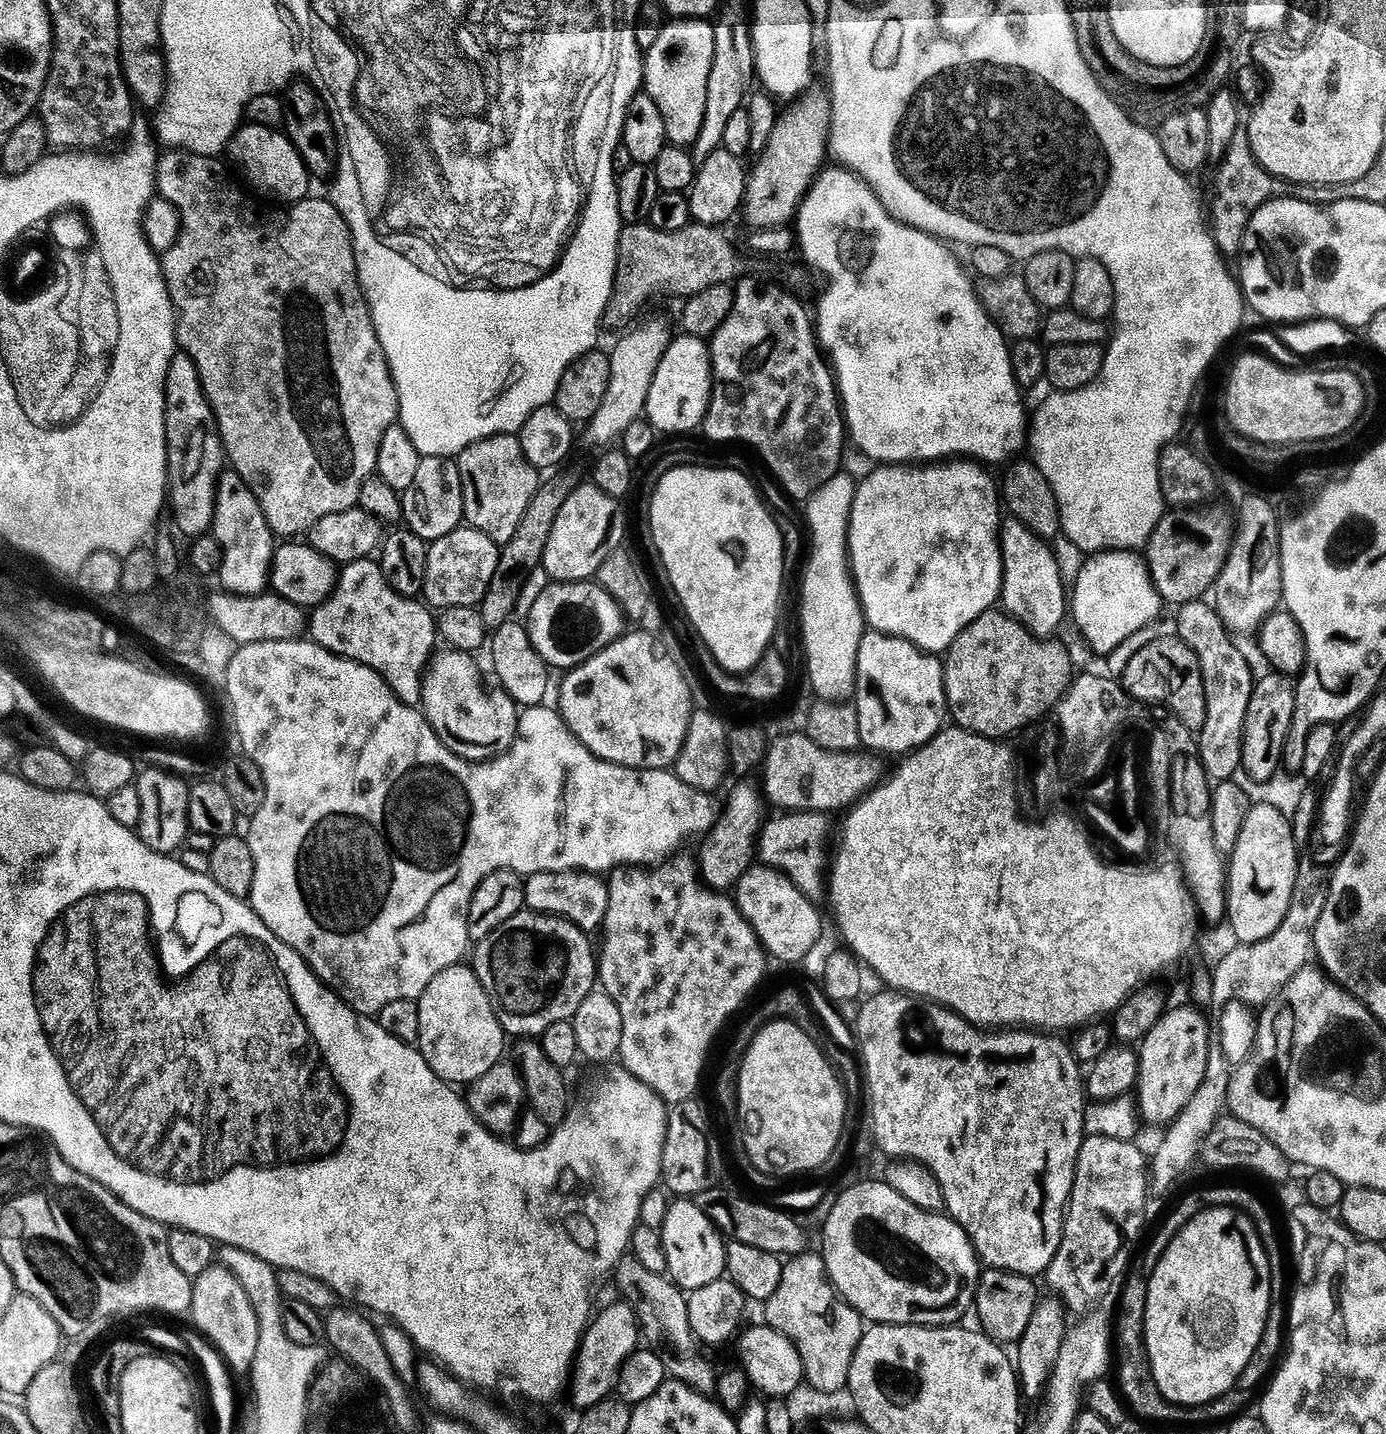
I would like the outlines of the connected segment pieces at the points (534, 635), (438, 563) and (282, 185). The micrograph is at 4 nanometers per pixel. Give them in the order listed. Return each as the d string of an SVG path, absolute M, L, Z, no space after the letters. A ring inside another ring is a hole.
M552 582L536 596L526 627L532 645L549 669L571 670L597 656L606 646L625 635L626 617L614 598L596 582Z
M461 526L452 533L438 538L427 549L423 599L433 609L438 608L436 610L454 607L476 608L482 604L495 571L498 570L500 554L501 545L496 544L486 534L479 532L477 528Z
M256 124L238 128L228 147L228 154L238 162L247 182L260 194L278 204L296 203L309 197L312 179L304 159L285 133Z

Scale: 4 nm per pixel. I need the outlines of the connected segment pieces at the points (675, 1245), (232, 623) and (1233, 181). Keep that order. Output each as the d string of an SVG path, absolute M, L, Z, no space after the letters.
M680 1198L668 1208L664 1216L664 1228L659 1229L668 1260L667 1275L672 1283L685 1293L710 1286L710 1282L721 1279L728 1267L728 1244L714 1222L698 1210L688 1198Z
M222 590L207 599L206 610L213 625L228 634L239 646L258 642L292 641L301 639L308 628L305 609L273 592L258 596L235 596Z
M1235 140L1231 144L1226 157L1219 163L1218 169L1220 170L1214 178L1214 194L1210 204L1212 216L1210 231L1221 255L1234 258L1241 253L1244 232L1248 228L1249 218L1253 212L1256 212L1268 200L1279 195L1281 193L1279 191L1284 186L1281 181L1269 175L1260 165L1254 164L1251 149L1244 140Z

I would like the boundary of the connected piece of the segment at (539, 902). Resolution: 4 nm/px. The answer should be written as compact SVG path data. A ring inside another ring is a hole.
M539 872L524 880L524 906L529 912L568 920L582 931L592 934L595 928L603 929L608 919L608 885L605 877L595 872Z

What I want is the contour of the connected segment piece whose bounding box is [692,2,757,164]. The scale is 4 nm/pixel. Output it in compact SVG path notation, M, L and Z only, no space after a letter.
M738 2L730 4L725 3L723 8L719 11L718 17L720 20L715 21L715 58L712 63L710 78L705 81L705 97L704 97L704 111L701 115L702 130L699 131L699 136L695 140L692 147L692 155L695 163L701 164L708 160L710 154L721 149L724 130L730 117L734 112L740 110L744 105L744 100L749 94L753 84L756 84L756 56L753 54L752 33L751 27L742 6Z

